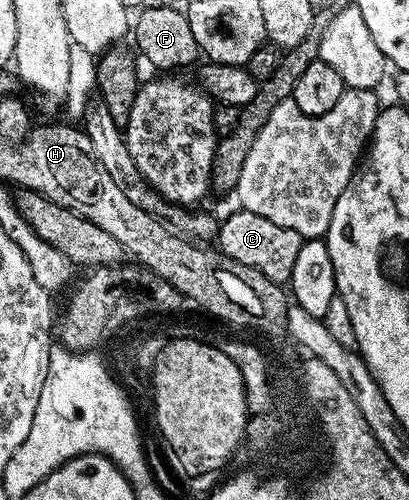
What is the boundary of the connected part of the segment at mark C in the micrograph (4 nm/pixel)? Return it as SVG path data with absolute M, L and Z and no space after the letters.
M241 210L222 221L218 227L217 248L239 264L258 269L275 284L285 286L291 279L292 267L304 242L302 235L292 229L274 224L266 217Z

